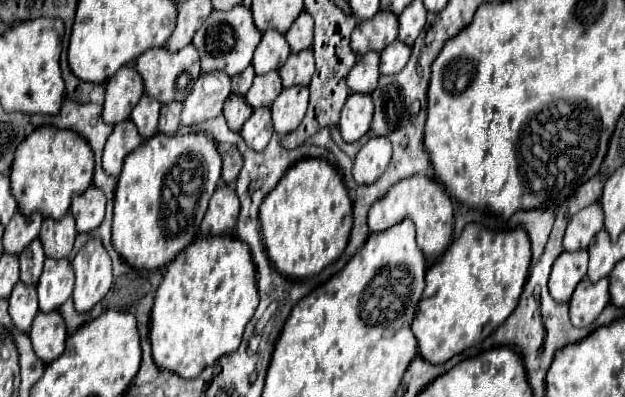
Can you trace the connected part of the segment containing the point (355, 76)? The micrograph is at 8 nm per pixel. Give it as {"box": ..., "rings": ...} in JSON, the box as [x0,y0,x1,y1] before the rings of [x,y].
{"box":[349,52,379,94],"rings":[[[377,52],[363,54],[357,66],[353,66],[353,70],[349,72],[349,88],[351,92],[371,94],[377,88],[377,82],[379,82],[379,54]]]}

